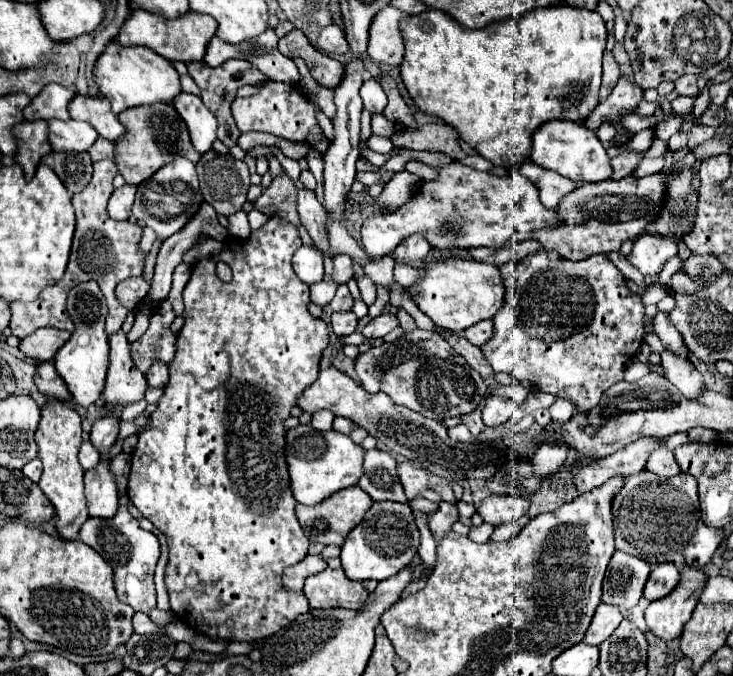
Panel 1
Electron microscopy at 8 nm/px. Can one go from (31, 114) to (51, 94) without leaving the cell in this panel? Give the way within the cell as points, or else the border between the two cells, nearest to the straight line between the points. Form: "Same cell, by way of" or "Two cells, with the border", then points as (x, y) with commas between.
Same cell, by way of (39, 102)

